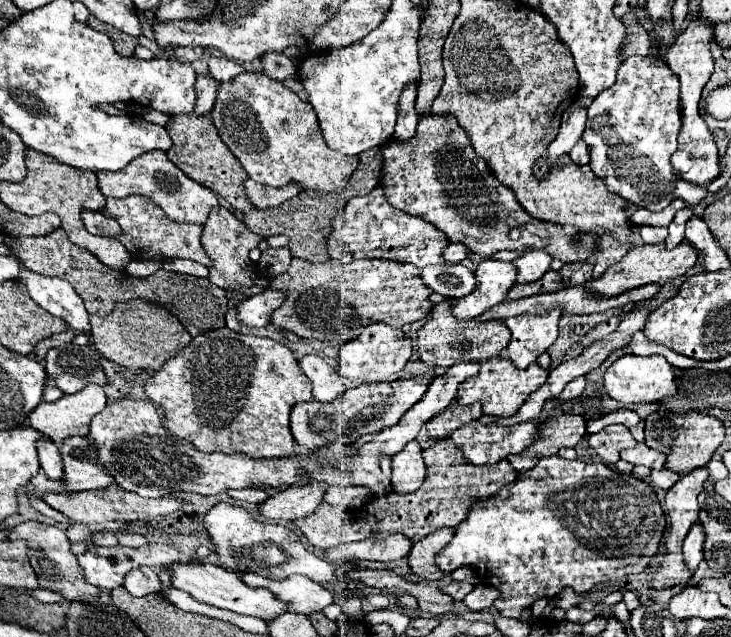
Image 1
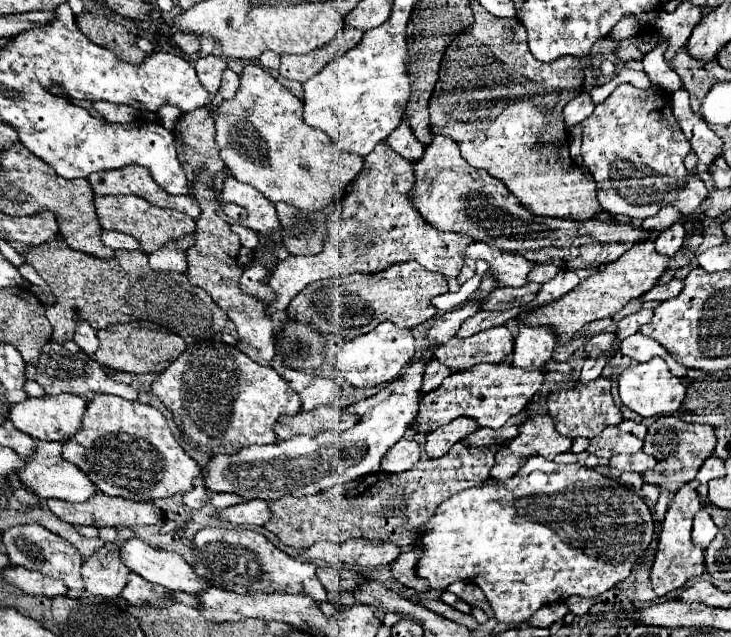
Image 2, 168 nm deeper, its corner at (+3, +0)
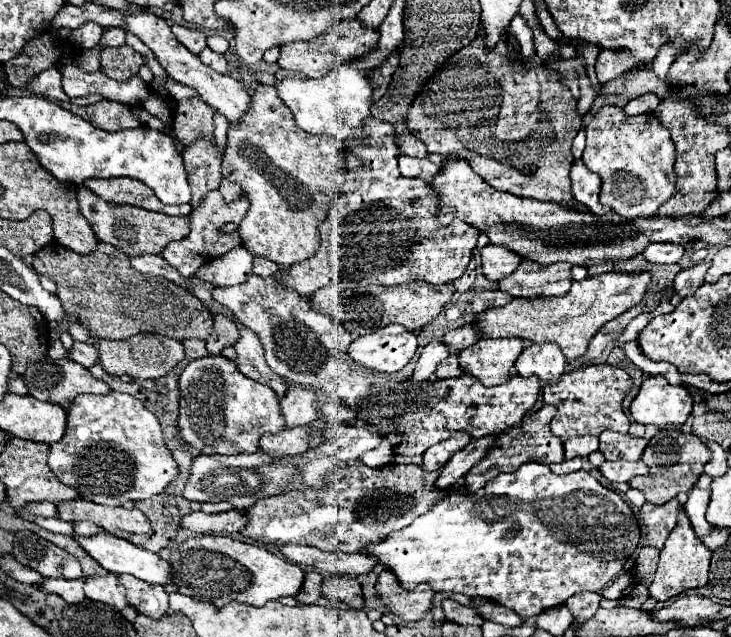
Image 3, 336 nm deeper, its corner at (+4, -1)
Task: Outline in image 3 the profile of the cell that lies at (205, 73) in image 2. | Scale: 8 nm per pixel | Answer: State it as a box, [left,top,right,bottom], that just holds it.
[200,48,228,74]

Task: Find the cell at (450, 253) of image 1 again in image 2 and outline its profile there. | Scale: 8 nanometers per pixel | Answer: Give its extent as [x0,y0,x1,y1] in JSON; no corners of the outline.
[465,243,535,287]

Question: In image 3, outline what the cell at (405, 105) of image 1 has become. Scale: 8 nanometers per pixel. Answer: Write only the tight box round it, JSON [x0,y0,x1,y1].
[398,156,438,182]

